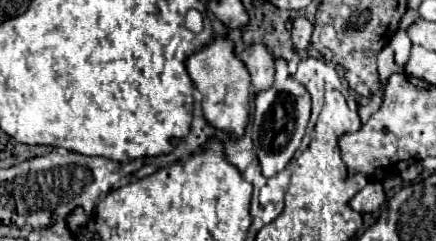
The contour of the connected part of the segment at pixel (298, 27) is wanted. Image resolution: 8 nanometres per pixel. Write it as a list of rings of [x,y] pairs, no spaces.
[[[299,17],[293,21],[293,29],[291,29],[291,39],[293,39],[293,45],[297,51],[303,51],[309,47],[311,43],[311,31],[313,31],[313,25],[305,19],[305,17]]]

